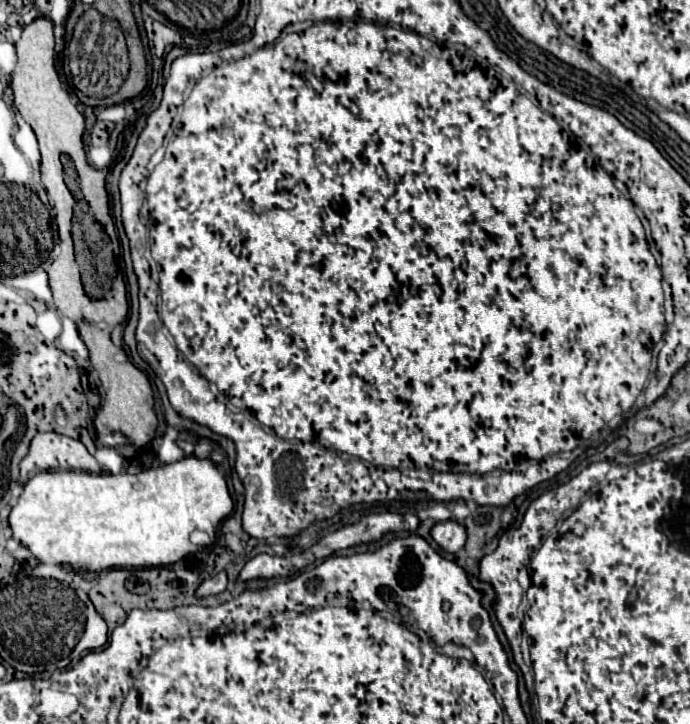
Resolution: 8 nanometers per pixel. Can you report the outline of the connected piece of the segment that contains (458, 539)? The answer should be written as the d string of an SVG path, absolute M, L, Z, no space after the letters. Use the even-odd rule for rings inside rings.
M455 520L439 522L431 528L431 538L445 550L445 552L457 552L465 544L465 528L457 524Z

